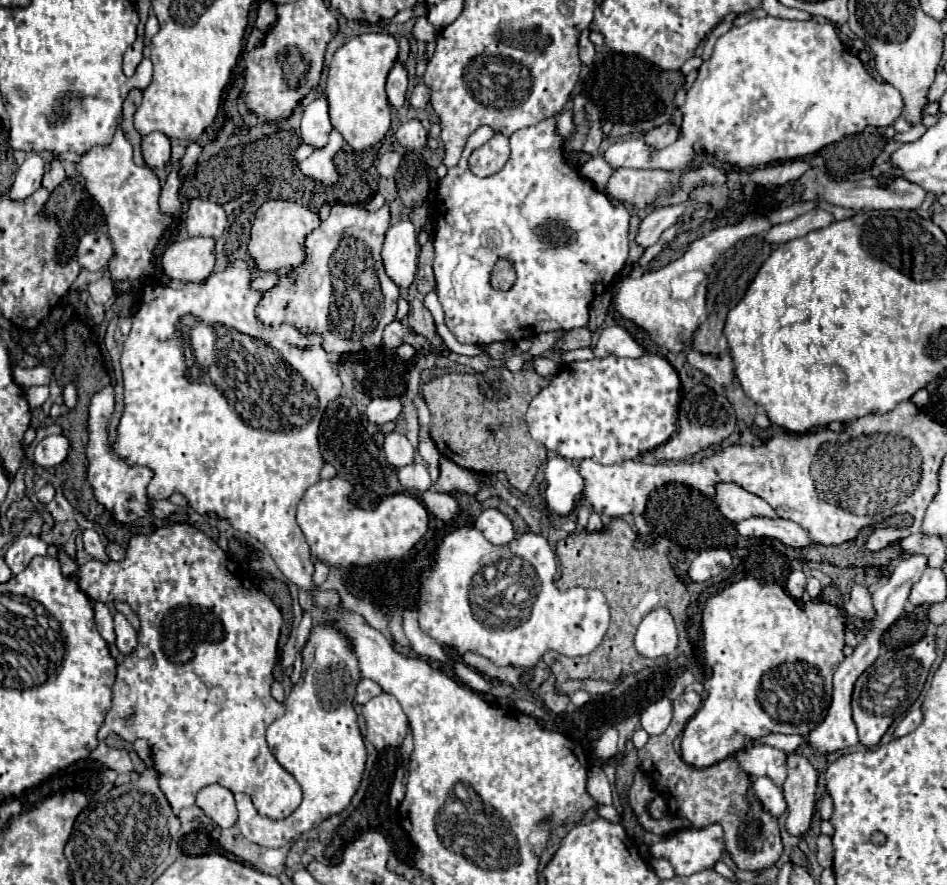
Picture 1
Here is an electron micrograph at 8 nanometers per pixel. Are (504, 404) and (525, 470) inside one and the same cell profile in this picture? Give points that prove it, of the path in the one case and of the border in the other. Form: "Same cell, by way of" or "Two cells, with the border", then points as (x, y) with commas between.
Same cell, by way of (514, 437)

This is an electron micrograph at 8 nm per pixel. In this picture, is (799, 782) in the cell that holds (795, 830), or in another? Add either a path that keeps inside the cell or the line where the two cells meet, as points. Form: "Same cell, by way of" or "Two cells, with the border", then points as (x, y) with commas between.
Same cell, by way of (796, 825)

